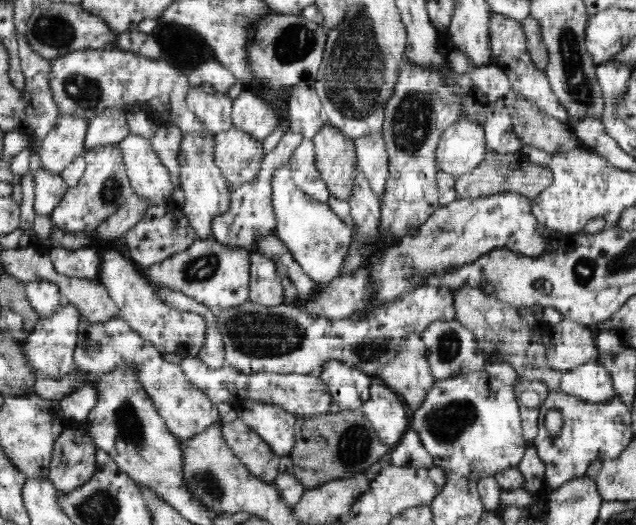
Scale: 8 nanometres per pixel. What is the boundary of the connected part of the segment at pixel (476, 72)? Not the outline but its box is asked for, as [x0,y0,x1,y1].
[470,64,511,102]

